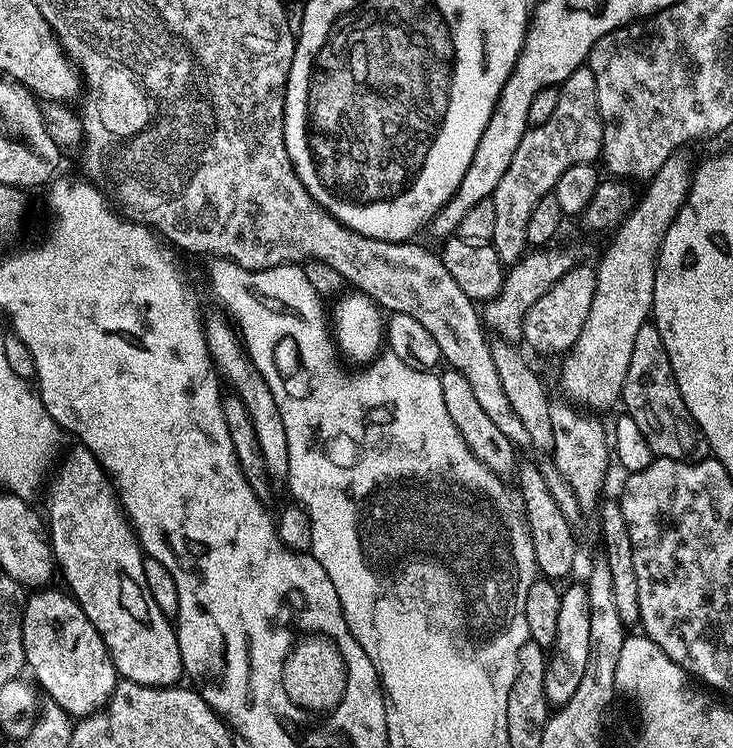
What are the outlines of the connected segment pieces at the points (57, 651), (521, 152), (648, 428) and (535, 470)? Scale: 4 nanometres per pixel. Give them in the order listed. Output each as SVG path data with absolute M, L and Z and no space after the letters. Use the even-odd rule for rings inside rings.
M36 590L27 597L22 642L25 665L36 675L35 683L45 688L47 699L53 700L73 718L99 712L118 683L118 673L98 630L86 618L80 605L67 591Z
M586 66L574 70L574 74L559 85L559 90L554 114L550 114L546 122L529 127L522 142L518 142L518 150L514 150L514 158L510 158L510 166L502 174L502 182L498 182L490 197L495 211L491 245L506 266L517 264L529 247L526 222L530 222L534 206L555 189L558 178L562 178L570 166L592 164L601 159L604 124L600 121L594 74Z
M646 322L634 338L634 354L630 358L630 370L626 370L622 408L628 411L633 426L640 431L639 439L650 446L653 457L686 461L709 459L706 438L700 433L690 410L686 410L686 402L682 402L662 334L658 334L651 322Z
M521 463L518 468L520 488L518 495L524 506L524 520L528 523L530 538L534 542L534 558L541 577L553 582L560 582L563 576L572 572L576 564L576 532L573 521L558 510L558 502L554 502L554 494L550 494L548 476L536 464Z

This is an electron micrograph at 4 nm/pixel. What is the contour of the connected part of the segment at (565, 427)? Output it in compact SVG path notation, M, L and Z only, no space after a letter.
M553 403L550 410L554 428L554 448L550 459L556 463L555 475L561 476L566 486L574 490L574 498L581 513L595 513L602 503L604 483L608 480L608 436L603 426L592 417L595 415L585 414L569 403L563 403Z

